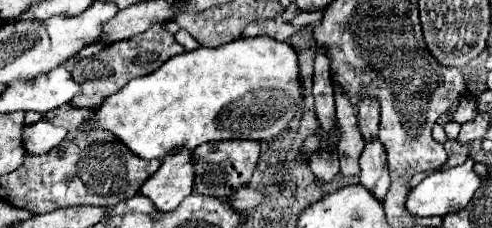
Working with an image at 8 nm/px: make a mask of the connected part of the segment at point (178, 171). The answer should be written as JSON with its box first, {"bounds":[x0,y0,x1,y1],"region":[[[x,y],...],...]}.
{"bounds":[140,147,196,211],"region":[[[182,147],[164,157],[160,169],[144,181],[140,193],[152,199],[156,209],[172,211],[194,191],[194,179],[196,161],[192,159],[192,151]]]}

